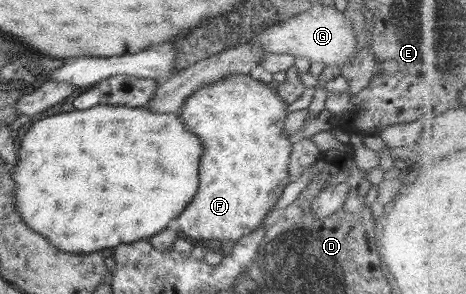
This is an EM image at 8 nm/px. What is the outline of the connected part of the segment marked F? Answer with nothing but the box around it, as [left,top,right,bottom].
[175,73,291,243]

